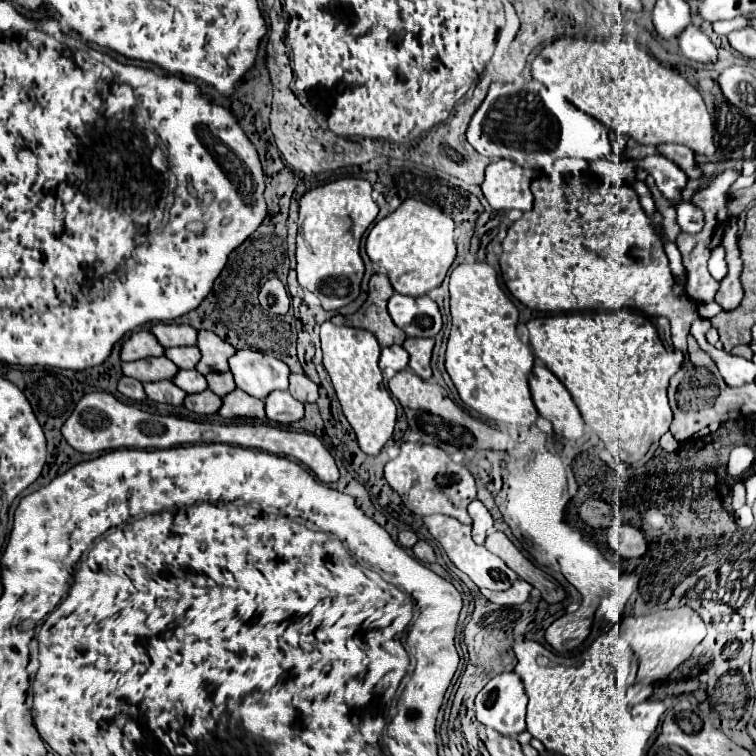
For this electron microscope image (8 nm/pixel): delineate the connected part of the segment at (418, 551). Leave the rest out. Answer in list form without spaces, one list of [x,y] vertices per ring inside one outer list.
[[[418,541],[418,543],[412,547],[412,551],[414,551],[414,557],[416,557],[418,561],[422,561],[422,563],[434,563],[434,561],[436,561],[434,549],[432,549],[426,541]]]

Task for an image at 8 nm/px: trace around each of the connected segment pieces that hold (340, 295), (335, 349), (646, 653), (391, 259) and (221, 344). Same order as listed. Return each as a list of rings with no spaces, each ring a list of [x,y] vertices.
[[[346,177],[346,179],[332,181],[332,183],[324,185],[324,187],[310,189],[300,199],[300,229],[302,229],[302,237],[296,239],[298,283],[304,289],[308,289],[314,295],[318,295],[320,303],[322,303],[322,307],[326,311],[340,309],[340,307],[352,303],[358,297],[358,293],[360,293],[360,281],[364,277],[364,263],[362,263],[362,257],[360,257],[360,239],[362,239],[364,231],[368,229],[368,225],[378,215],[378,205],[370,197],[370,193],[372,193],[372,187],[370,187],[370,183],[366,179]]]
[[[330,321],[320,327],[324,367],[336,389],[342,413],[346,415],[350,427],[356,433],[358,445],[368,455],[378,455],[384,443],[392,437],[396,423],[396,403],[382,381],[382,371],[378,367],[380,345],[374,335],[366,329],[354,329],[346,325],[334,325]]]
[[[676,607],[646,617],[628,617],[626,633],[630,637],[628,643],[640,661],[638,679],[658,681],[670,675],[692,655],[692,649],[702,641],[702,635],[706,635],[706,625],[702,617],[690,607]]]
[[[406,199],[396,211],[372,227],[366,239],[366,253],[386,271],[398,293],[420,297],[444,281],[456,257],[454,221],[436,207],[416,199]]]
[[[204,329],[198,331],[196,347],[202,353],[196,365],[196,371],[200,371],[202,375],[206,375],[206,371],[228,371],[226,359],[234,355],[236,351],[230,343],[222,341],[218,335],[214,335],[212,331],[204,331]]]

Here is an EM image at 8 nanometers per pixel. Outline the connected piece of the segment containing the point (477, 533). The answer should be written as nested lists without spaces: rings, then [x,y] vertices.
[[[474,499],[474,501],[468,505],[468,513],[470,513],[470,517],[472,517],[472,539],[480,545],[480,543],[484,543],[486,533],[488,533],[488,529],[492,527],[492,515],[490,515],[490,511],[484,507],[484,503],[478,501],[478,499]]]

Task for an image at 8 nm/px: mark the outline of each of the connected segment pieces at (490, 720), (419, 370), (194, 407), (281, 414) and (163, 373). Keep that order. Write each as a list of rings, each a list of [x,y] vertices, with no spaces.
[[[508,671],[492,677],[474,699],[476,719],[502,735],[516,737],[526,729],[526,691],[518,673]]]
[[[406,339],[402,345],[408,355],[410,355],[410,363],[408,367],[422,379],[430,379],[432,377],[432,369],[430,369],[430,357],[432,357],[432,347],[434,347],[434,339]]]
[[[206,389],[202,393],[186,395],[186,399],[184,399],[184,407],[188,411],[200,413],[200,415],[212,415],[218,411],[220,405],[222,405],[222,399],[218,395],[214,395],[210,389]]]
[[[274,391],[266,399],[266,417],[278,423],[294,423],[304,417],[304,405],[290,399],[288,391]]]
[[[162,355],[162,357],[148,357],[132,363],[122,363],[122,373],[126,377],[134,377],[146,383],[146,381],[172,379],[178,373],[178,367],[174,367],[174,363],[170,363],[170,359]]]

